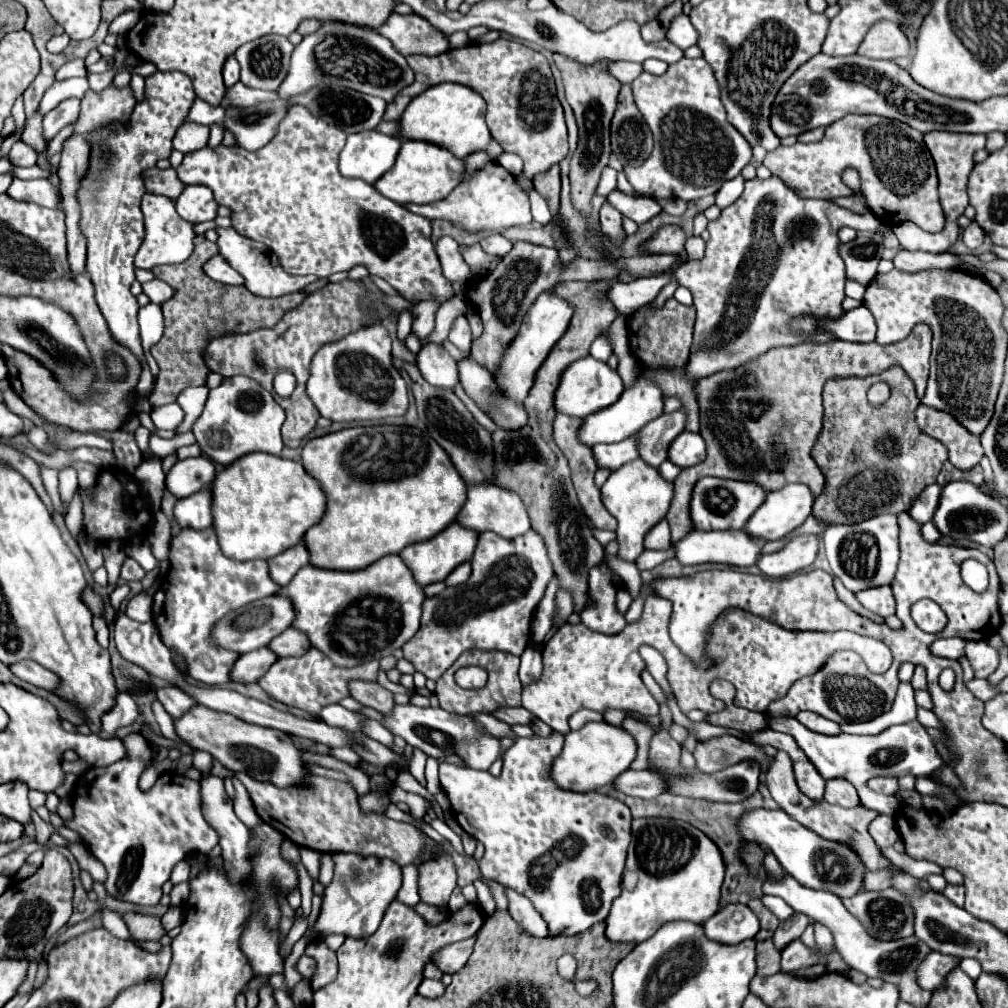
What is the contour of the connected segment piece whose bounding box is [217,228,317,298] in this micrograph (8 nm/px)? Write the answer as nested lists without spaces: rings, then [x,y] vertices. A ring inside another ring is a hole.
[[[217,228],[217,234],[219,234],[217,244],[219,244],[221,256],[237,272],[241,272],[245,276],[245,288],[249,292],[253,292],[255,296],[279,298],[279,296],[285,296],[285,294],[291,294],[291,292],[299,292],[307,284],[317,280],[315,276],[293,276],[293,274],[287,274],[281,268],[281,264],[277,262],[277,258],[273,256],[273,252],[269,252],[269,248],[265,248],[265,244],[255,242],[255,240],[247,240],[247,236],[241,236],[235,228]]]

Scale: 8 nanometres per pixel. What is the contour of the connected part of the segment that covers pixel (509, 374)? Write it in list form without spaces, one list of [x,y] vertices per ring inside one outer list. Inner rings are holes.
[[[543,292],[541,296],[537,296],[537,300],[533,302],[533,306],[529,308],[529,312],[523,318],[519,334],[515,336],[511,346],[505,350],[501,372],[495,374],[495,380],[501,384],[505,396],[509,396],[517,402],[523,402],[527,398],[527,394],[533,386],[533,380],[535,380],[535,372],[545,362],[547,354],[557,344],[557,340],[569,328],[571,316],[573,316],[573,304],[559,298],[555,292]]]

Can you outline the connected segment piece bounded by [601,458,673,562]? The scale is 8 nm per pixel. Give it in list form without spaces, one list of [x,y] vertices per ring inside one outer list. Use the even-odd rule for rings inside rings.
[[[641,458],[623,464],[619,470],[613,470],[607,482],[601,486],[605,508],[617,518],[617,540],[619,540],[619,558],[633,562],[643,552],[645,534],[665,518],[669,504],[673,500],[673,484],[667,482],[657,468],[645,464]]]

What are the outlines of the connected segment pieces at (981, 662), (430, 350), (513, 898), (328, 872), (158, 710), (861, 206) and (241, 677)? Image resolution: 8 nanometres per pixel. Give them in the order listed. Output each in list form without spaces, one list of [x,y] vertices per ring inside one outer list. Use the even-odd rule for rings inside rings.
[[[967,641],[965,656],[977,678],[987,678],[999,665],[999,653],[984,641]]]
[[[439,344],[423,346],[417,354],[417,366],[423,378],[437,388],[453,390],[459,384],[457,360]]]
[[[505,888],[505,892],[507,892],[507,900],[509,900],[511,918],[517,920],[527,934],[537,936],[537,938],[545,938],[549,934],[547,932],[547,924],[541,918],[541,914],[533,908],[531,900],[521,896],[519,892],[513,892],[511,888]]]
[[[325,853],[321,859],[321,868],[319,873],[319,882],[325,887],[331,883],[334,874],[334,862],[330,854]]]
[[[157,700],[152,704],[152,711],[155,720],[159,726],[161,734],[173,741],[183,742],[176,734],[173,726],[173,720],[170,715],[165,711],[162,704]]]
[[[855,192],[853,196],[847,196],[847,198],[837,198],[835,200],[839,206],[847,208],[847,210],[853,210],[857,214],[863,214],[867,212],[867,204],[865,204],[865,198],[861,196],[861,192]]]
[[[259,648],[249,654],[241,654],[235,662],[231,674],[235,682],[257,682],[277,660],[277,654],[269,648]]]

